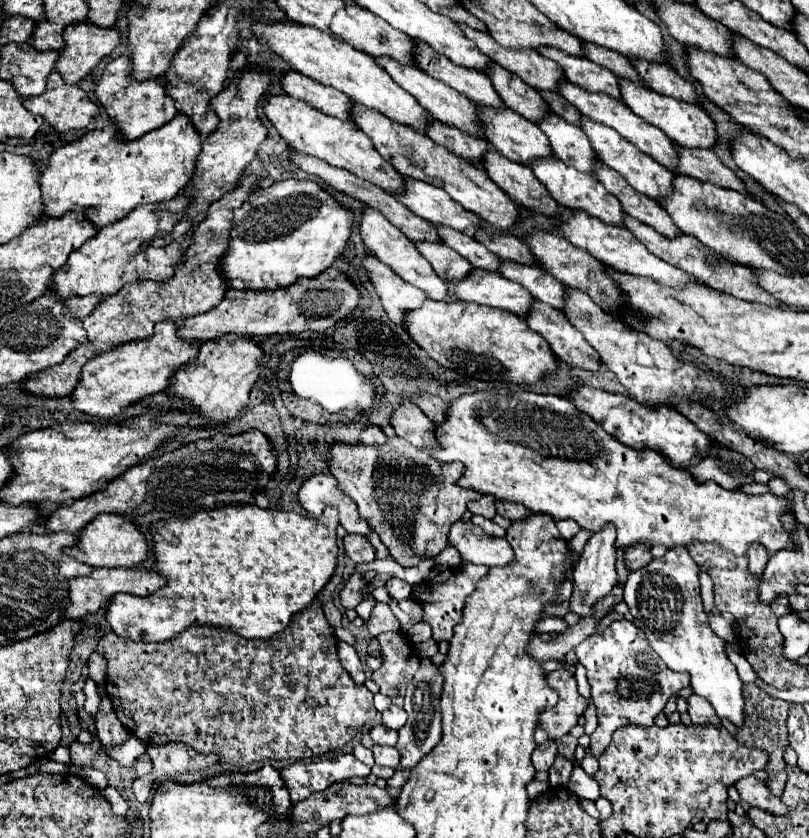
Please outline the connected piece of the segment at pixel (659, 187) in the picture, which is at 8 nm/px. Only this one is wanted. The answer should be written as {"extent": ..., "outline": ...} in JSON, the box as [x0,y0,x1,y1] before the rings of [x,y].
{"extent":[579,116,673,198],"outline":[[[581,116],[579,128],[585,132],[585,136],[591,142],[591,148],[595,150],[597,158],[607,164],[609,168],[617,170],[629,186],[633,186],[637,192],[649,196],[649,198],[661,198],[671,194],[671,182],[673,182],[673,172],[667,170],[665,166],[659,166],[659,162],[655,162],[655,158],[647,158],[647,154],[643,154],[641,150],[635,150],[635,146],[631,146],[631,142],[627,142],[623,136],[615,134],[615,130],[611,130],[609,126],[591,122],[587,116]]]}

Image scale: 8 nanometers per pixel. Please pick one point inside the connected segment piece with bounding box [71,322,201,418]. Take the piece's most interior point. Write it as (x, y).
(108, 383)

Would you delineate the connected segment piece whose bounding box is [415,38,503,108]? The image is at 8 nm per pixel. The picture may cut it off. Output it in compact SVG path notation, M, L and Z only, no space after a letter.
M415 38L415 46L419 46L419 66L423 72L429 76L445 82L447 86L455 88L459 94L467 96L469 100L483 104L483 106L493 106L493 108L503 108L503 102L499 94L495 92L491 80L485 74L479 74L477 70L467 70L465 66L453 64L447 56L431 50L427 42Z

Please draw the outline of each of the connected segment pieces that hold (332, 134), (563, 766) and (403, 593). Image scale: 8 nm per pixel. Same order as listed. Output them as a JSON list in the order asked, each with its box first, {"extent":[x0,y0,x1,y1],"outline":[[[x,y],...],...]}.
[{"extent":[263,94,405,192],"outline":[[[287,94],[267,96],[267,100],[263,104],[263,112],[291,148],[295,148],[303,154],[321,158],[321,160],[329,162],[331,166],[345,168],[345,170],[353,172],[355,176],[359,176],[387,192],[403,188],[405,178],[373,148],[371,138],[367,138],[367,134],[363,134],[353,122],[343,122],[339,118],[331,118],[331,116],[307,106],[307,102],[295,100]]]},{"extent":[549,754,573,786],"outline":[[[559,754],[555,758],[555,764],[549,770],[549,784],[551,786],[567,786],[569,776],[571,776],[571,770],[573,770],[573,762]]]},{"extent":[385,578,411,600],"outline":[[[389,578],[389,580],[385,582],[385,588],[387,588],[387,592],[389,592],[393,598],[397,598],[397,600],[403,600],[403,598],[407,598],[407,596],[411,594],[411,584],[407,584],[407,582],[399,580],[399,578]]]}]

